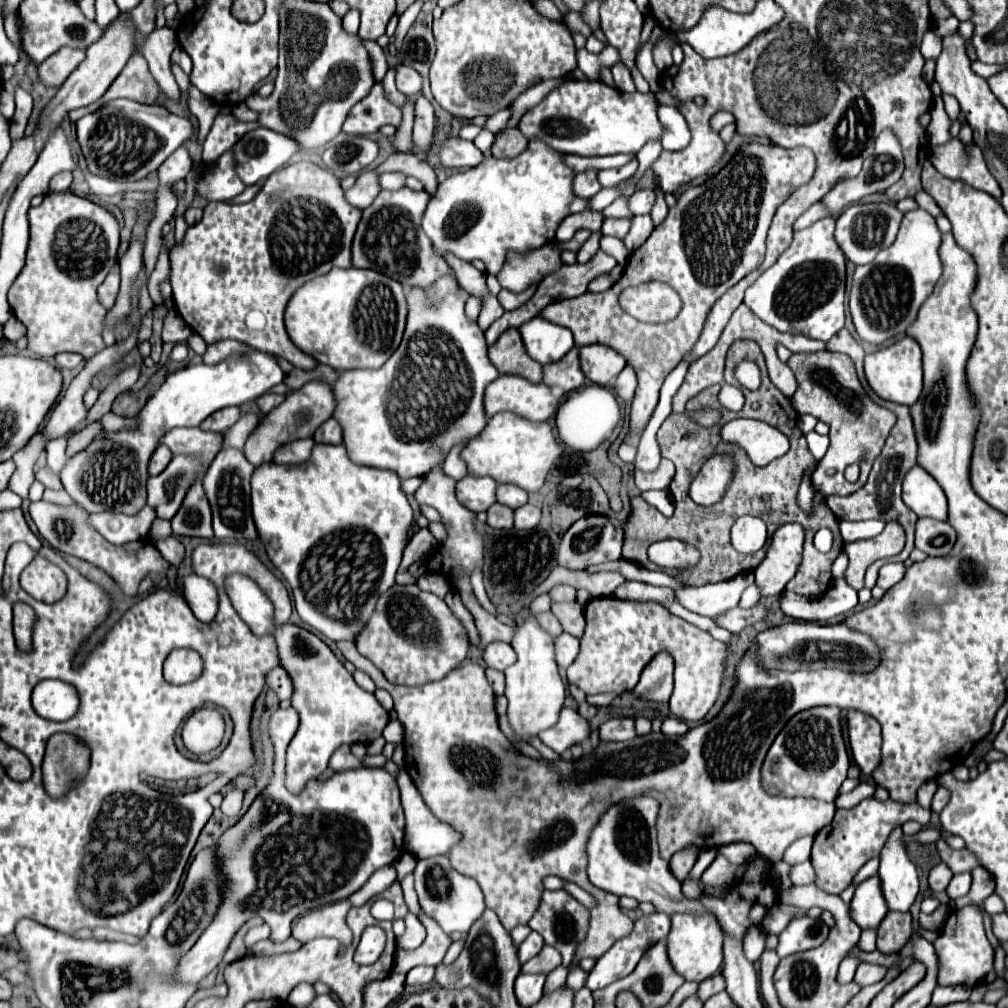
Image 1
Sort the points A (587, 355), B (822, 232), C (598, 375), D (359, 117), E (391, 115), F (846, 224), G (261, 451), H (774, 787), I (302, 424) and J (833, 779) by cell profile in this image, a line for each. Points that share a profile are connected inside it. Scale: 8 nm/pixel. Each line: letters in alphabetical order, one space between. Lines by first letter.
A C
B
D E
F
G I
H J

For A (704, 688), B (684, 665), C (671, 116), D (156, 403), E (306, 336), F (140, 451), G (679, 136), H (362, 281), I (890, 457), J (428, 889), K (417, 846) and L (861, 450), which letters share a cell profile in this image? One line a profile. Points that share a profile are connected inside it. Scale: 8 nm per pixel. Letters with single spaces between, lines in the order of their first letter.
A B
C G
D F
E H
I
J
K
L

